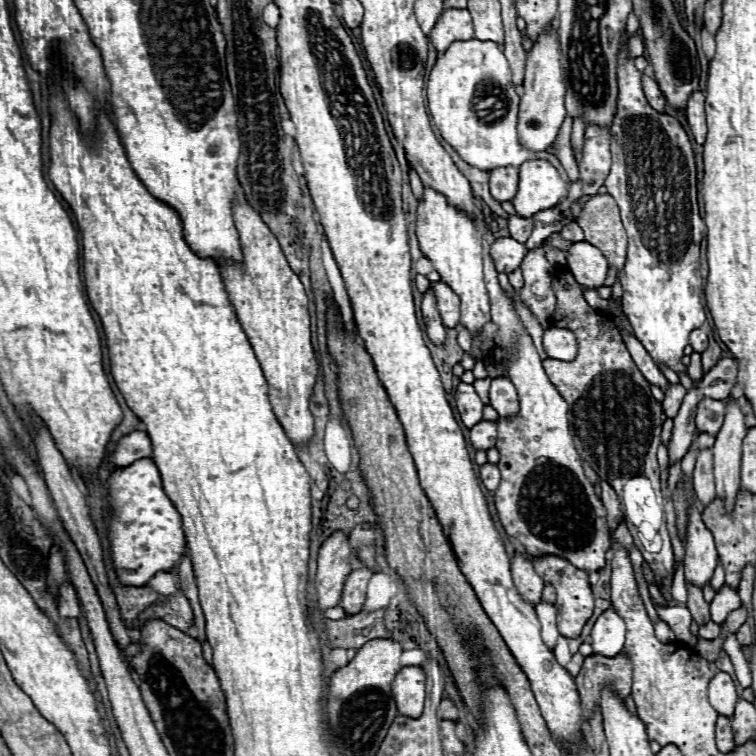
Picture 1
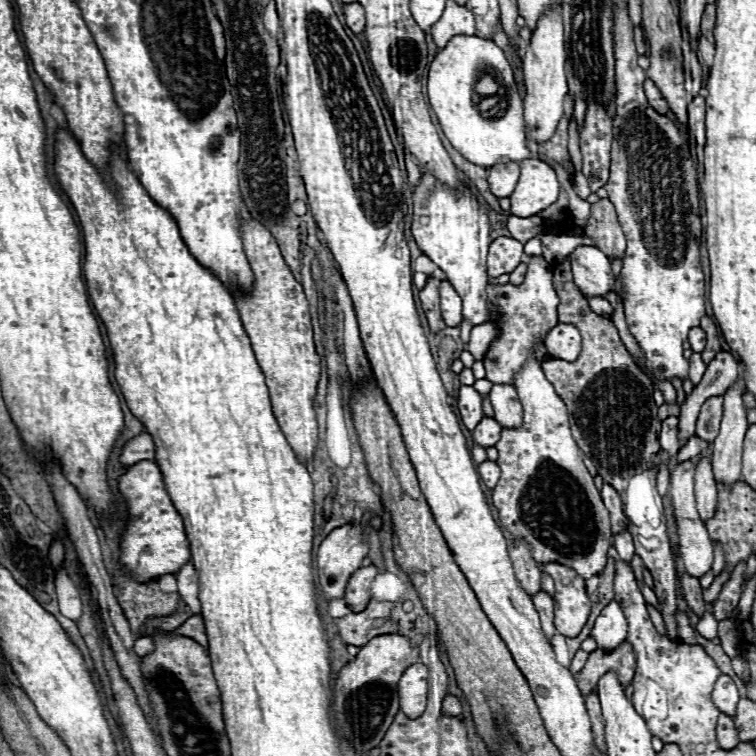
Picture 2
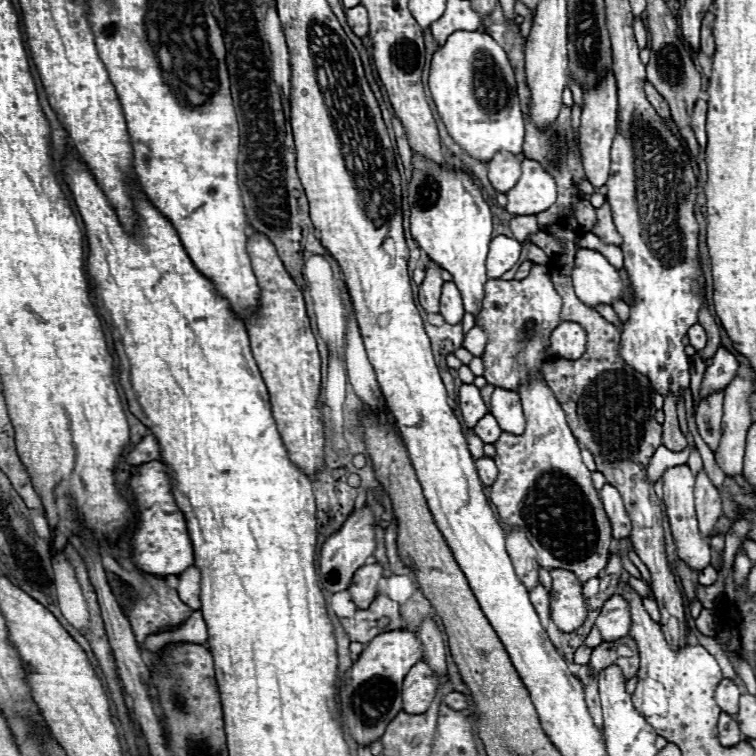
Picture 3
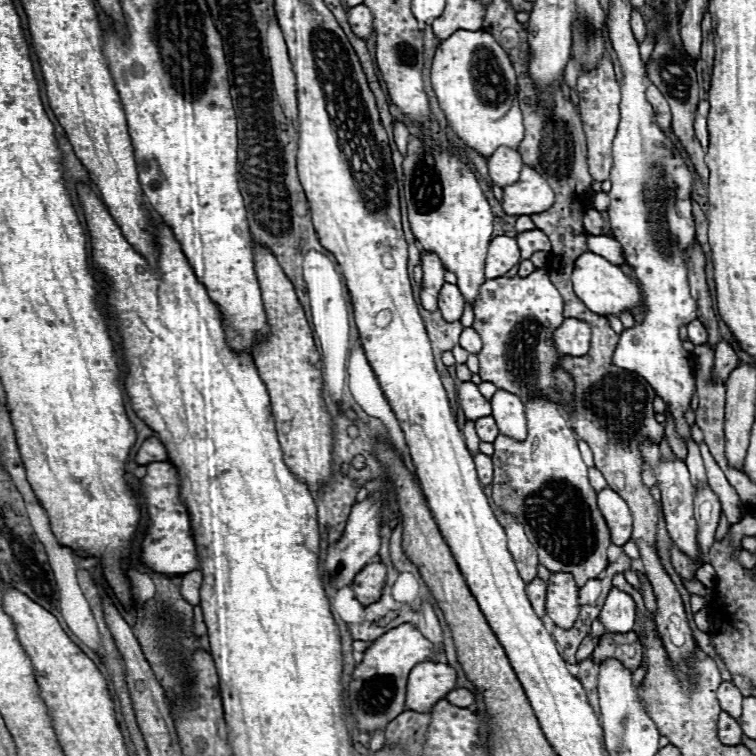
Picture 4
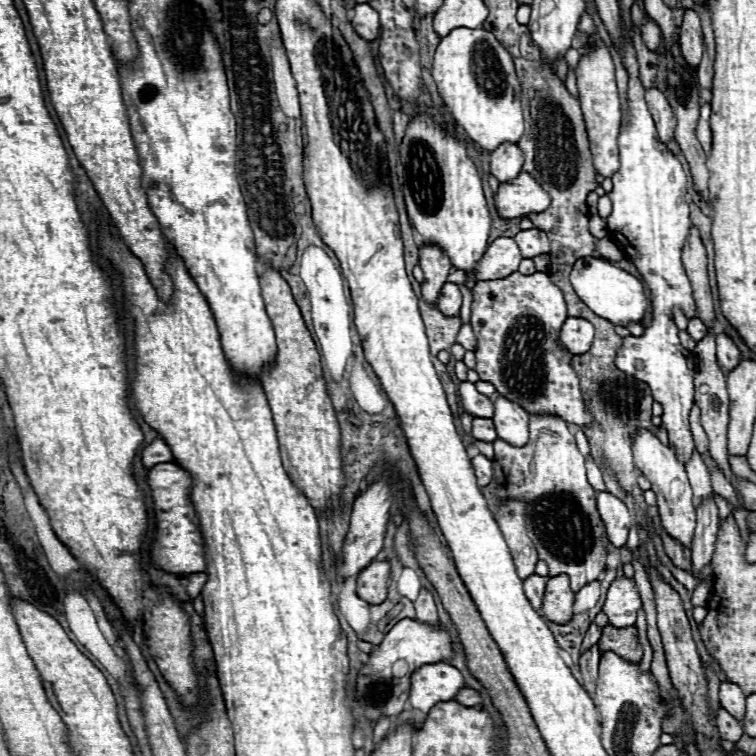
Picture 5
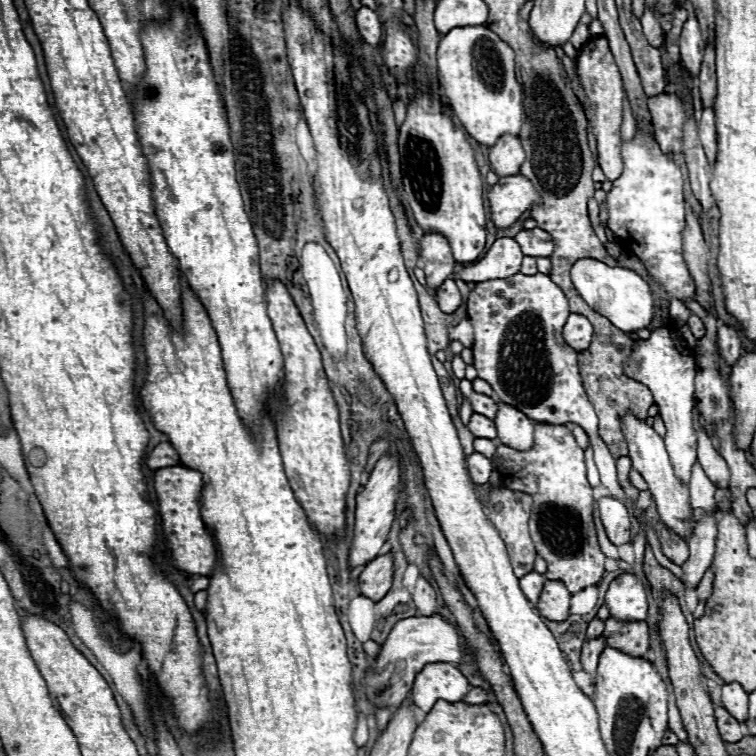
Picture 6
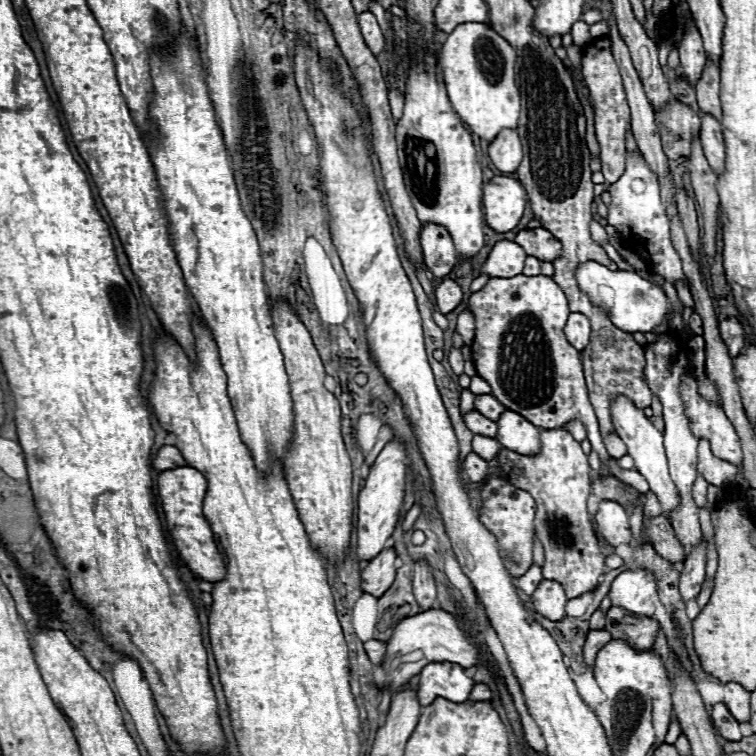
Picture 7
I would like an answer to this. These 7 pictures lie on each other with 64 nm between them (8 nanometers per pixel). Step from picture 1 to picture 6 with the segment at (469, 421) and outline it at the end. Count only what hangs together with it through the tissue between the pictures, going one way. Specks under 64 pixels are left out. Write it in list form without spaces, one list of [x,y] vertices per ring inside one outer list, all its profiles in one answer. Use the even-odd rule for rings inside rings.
[[[462,380],[462,382],[460,382],[460,392],[464,394],[464,398],[468,398],[468,402],[470,402],[470,406],[472,406],[472,410],[474,410],[476,414],[482,414],[482,416],[486,416],[486,418],[490,418],[490,420],[496,416],[496,410],[498,410],[496,400],[492,400],[492,398],[486,396],[486,394],[478,394],[478,392],[472,388],[472,382],[470,382],[470,380]]]

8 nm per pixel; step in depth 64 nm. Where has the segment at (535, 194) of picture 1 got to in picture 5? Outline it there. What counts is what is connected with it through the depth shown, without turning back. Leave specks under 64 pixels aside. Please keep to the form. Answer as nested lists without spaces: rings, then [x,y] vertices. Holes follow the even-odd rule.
[[[522,172],[510,182],[502,182],[494,200],[502,218],[544,212],[550,206],[550,194],[528,172]]]

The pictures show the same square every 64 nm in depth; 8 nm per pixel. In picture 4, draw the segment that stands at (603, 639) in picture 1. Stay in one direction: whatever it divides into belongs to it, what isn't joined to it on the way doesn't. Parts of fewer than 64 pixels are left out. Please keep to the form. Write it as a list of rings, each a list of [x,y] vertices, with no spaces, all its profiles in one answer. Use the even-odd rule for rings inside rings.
[[[612,588],[600,612],[600,622],[604,624],[606,632],[622,634],[634,630],[634,614],[636,614],[634,598],[618,588]]]

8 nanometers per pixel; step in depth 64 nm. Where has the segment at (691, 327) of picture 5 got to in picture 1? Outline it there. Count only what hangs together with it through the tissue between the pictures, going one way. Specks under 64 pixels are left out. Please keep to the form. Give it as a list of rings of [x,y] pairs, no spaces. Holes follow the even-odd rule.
[[[694,330],[690,334],[690,346],[694,348],[694,352],[704,352],[708,348],[708,334],[704,330]]]

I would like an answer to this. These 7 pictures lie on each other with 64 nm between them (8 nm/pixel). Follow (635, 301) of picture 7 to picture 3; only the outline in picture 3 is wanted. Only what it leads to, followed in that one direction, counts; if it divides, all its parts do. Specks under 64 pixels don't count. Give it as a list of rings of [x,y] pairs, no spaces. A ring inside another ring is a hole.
[[[588,248],[576,252],[572,280],[576,296],[592,308],[596,304],[612,304],[612,300],[620,300],[626,290],[618,270],[600,252]]]

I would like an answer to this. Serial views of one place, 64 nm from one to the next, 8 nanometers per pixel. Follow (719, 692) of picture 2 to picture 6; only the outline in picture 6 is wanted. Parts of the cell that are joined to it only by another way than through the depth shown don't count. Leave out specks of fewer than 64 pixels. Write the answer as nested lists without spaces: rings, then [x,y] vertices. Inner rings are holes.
[[[724,684],[722,686],[722,706],[738,720],[744,722],[748,716],[748,694],[740,684]]]

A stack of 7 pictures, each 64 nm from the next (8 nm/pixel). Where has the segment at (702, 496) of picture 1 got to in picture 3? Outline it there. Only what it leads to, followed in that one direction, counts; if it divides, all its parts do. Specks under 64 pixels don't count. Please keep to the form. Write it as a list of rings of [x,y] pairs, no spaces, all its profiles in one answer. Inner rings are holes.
[[[700,470],[696,474],[696,488],[694,488],[694,498],[696,498],[696,514],[698,514],[698,524],[700,532],[704,538],[710,538],[710,532],[722,514],[722,498],[712,480],[708,478],[706,470]]]

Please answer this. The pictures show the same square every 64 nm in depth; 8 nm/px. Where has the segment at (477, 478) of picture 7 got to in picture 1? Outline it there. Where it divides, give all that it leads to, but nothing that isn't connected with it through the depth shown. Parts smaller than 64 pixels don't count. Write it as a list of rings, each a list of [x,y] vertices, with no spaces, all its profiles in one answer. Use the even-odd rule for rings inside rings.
[[[484,464],[480,468],[480,480],[486,486],[486,490],[494,492],[498,488],[498,484],[500,484],[500,472],[498,472],[498,468],[492,466],[492,464]]]

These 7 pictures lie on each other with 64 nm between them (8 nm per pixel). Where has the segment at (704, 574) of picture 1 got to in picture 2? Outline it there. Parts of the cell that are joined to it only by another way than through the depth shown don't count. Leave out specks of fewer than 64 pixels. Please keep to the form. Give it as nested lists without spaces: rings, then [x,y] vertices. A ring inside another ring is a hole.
[[[692,460],[678,464],[678,468],[670,476],[670,488],[668,488],[668,498],[672,500],[674,514],[676,514],[676,524],[678,524],[678,536],[680,536],[680,554],[686,566],[686,572],[694,578],[702,578],[706,572],[712,568],[714,560],[714,546],[712,540],[704,528],[704,522],[700,520],[696,512],[696,502],[694,502],[694,465]]]

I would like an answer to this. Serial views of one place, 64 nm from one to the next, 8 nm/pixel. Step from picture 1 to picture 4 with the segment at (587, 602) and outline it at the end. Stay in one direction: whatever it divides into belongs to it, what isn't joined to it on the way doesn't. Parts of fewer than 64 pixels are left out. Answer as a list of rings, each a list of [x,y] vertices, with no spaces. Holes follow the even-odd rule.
[[[554,572],[548,580],[546,594],[546,614],[558,624],[558,628],[570,628],[574,620],[580,616],[578,602],[578,586],[574,584],[574,576],[568,572]]]

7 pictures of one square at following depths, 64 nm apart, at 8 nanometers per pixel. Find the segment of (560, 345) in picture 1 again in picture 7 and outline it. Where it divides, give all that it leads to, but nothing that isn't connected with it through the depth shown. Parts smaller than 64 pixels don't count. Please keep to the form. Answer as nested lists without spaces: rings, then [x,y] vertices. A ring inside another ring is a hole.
[[[572,312],[568,316],[566,326],[564,326],[564,334],[576,350],[586,348],[586,344],[590,340],[590,322],[588,322],[588,318],[580,312]]]

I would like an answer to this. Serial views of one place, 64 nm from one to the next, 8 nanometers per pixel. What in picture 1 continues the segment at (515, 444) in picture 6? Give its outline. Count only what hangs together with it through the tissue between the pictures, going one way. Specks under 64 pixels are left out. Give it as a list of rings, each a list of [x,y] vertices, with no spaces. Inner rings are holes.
[[[502,376],[502,378],[492,380],[492,384],[490,384],[490,406],[502,418],[510,418],[520,410],[518,394],[516,394],[516,388],[510,382],[510,378]]]

